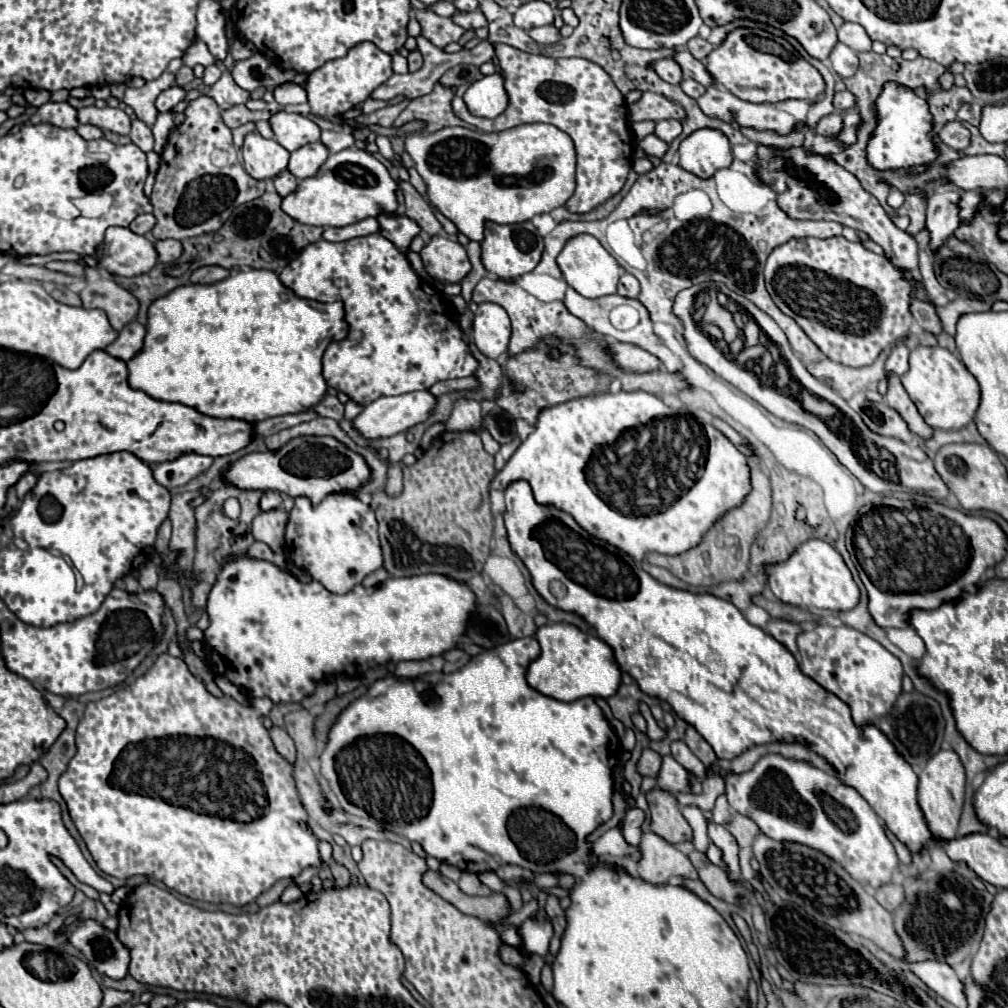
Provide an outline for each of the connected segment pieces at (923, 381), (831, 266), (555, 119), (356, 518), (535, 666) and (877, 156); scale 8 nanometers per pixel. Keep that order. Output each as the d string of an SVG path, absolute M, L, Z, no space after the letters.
M917 346L909 354L909 370L901 376L901 382L915 402L919 414L925 418L925 422L931 428L941 428L941 430L959 430L967 426L979 406L979 386L977 380L965 370L963 362L951 354L945 348L933 346Z
M843 236L793 238L777 246L765 264L765 284L777 308L793 318L827 358L843 366L861 368L873 364L879 352L897 338L903 338L913 324L909 314L909 282L901 278L899 270L885 256L865 250L859 242L849 242Z
M493 44L493 50L495 50L495 56L499 60L499 68L503 70L505 80L507 80L507 94L509 94L507 110L493 120L477 118L467 110L463 98L455 96L451 102L455 116L459 116L463 122L467 122L467 124L471 124L483 132L507 130L507 128L527 124L527 122L547 122L547 124L553 124L559 130L567 132L573 138L575 150L577 150L577 188L565 204L571 212L589 212L595 206L603 204L613 194L617 194L623 188L627 174L631 170L635 142L633 142L633 134L627 126L625 96L617 90L611 76L599 64L585 60L585 58L549 58L549 56L529 54L529 52L517 50L509 44Z
M331 494L319 504L311 504L309 498L297 498L285 528L285 552L289 554L289 558L293 560L297 568L303 568L305 572L309 572L313 580L321 582L333 594L349 592L355 584L361 584L361 580L367 574L383 566L375 514L367 504L363 504L353 494Z
M545 624L535 636L541 644L541 656L531 662L527 670L527 680L535 690L563 702L573 702L583 696L609 698L617 692L621 668L613 656L611 646L601 638L583 632L573 624Z
M885 82L881 94L875 100L875 116L877 128L873 130L865 150L871 168L879 172L903 168L907 170L907 174L919 174L935 162L935 158L939 156L939 148L935 146L933 116L929 112L927 100L917 96L913 88L897 82Z

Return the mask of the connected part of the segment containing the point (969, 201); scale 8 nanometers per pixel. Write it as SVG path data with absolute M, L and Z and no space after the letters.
M977 190L961 194L961 202L959 202L961 212L959 212L959 218L963 222L969 222L973 218L973 214L975 214L975 210L977 210L977 206L979 206L979 202L981 202L983 196L985 196L985 192L977 192Z

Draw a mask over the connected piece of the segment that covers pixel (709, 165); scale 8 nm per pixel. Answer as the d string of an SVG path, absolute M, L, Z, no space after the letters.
M699 128L691 132L679 144L679 166L697 174L699 178L709 178L719 168L731 166L731 144L721 130Z

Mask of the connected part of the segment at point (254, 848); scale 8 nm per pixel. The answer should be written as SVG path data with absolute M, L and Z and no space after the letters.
M161 654L157 662L149 668L147 674L139 676L133 684L127 688L121 688L113 692L107 698L89 702L83 714L83 720L79 722L79 736L77 736L77 754L71 758L67 770L59 778L59 792L63 800L67 802L69 816L79 830L83 842L87 844L95 864L109 876L115 878L131 878L135 874L153 878L163 882L169 890L175 890L183 896L189 896L193 900L205 900L205 902L229 902L235 906L243 906L253 902L259 894L269 890L277 880L281 878L293 878L299 876L303 868L307 866L321 866L318 850L318 840L311 828L307 826L307 812L301 804L299 792L295 788L293 778L293 766L275 750L267 728L261 722L261 716L269 714L273 702L269 698L255 698L253 706L241 706L229 696L215 698L207 692L205 684L193 676L187 668L187 664L181 658L173 658L169 654Z

